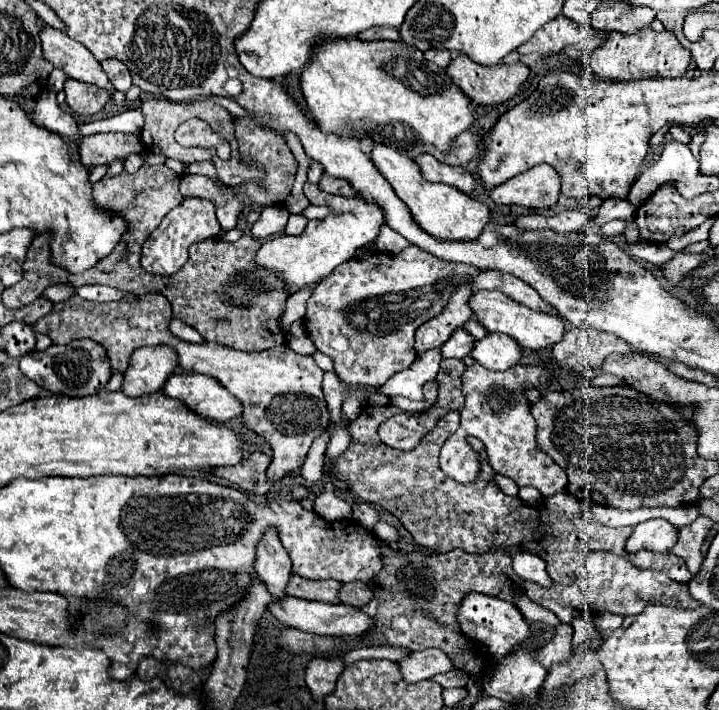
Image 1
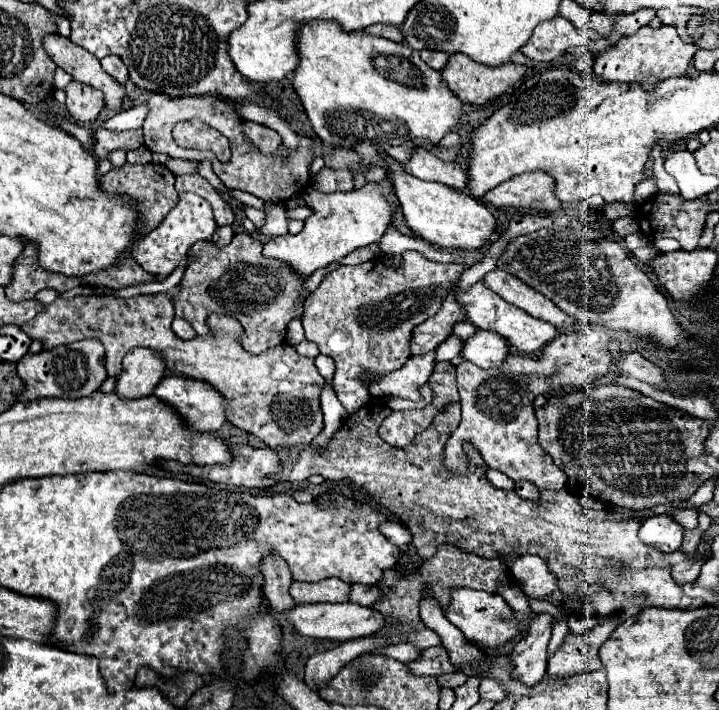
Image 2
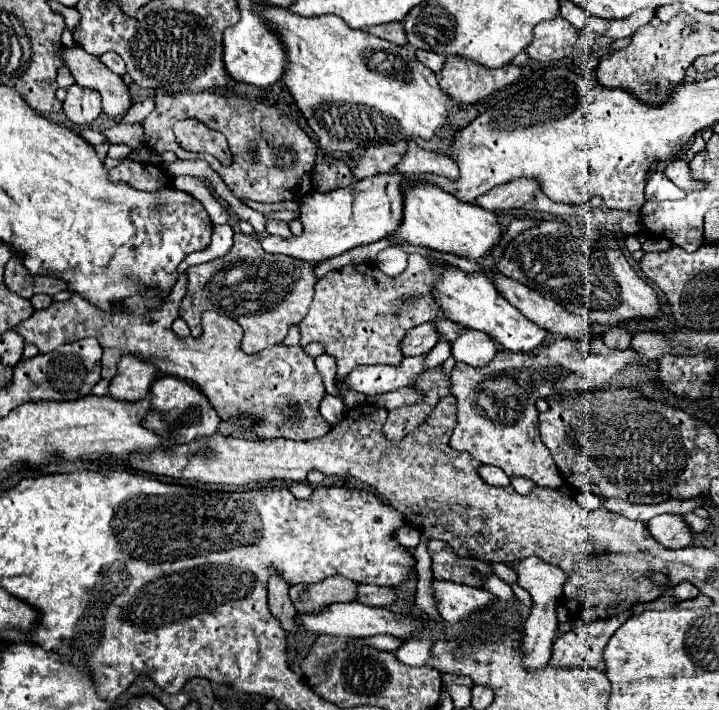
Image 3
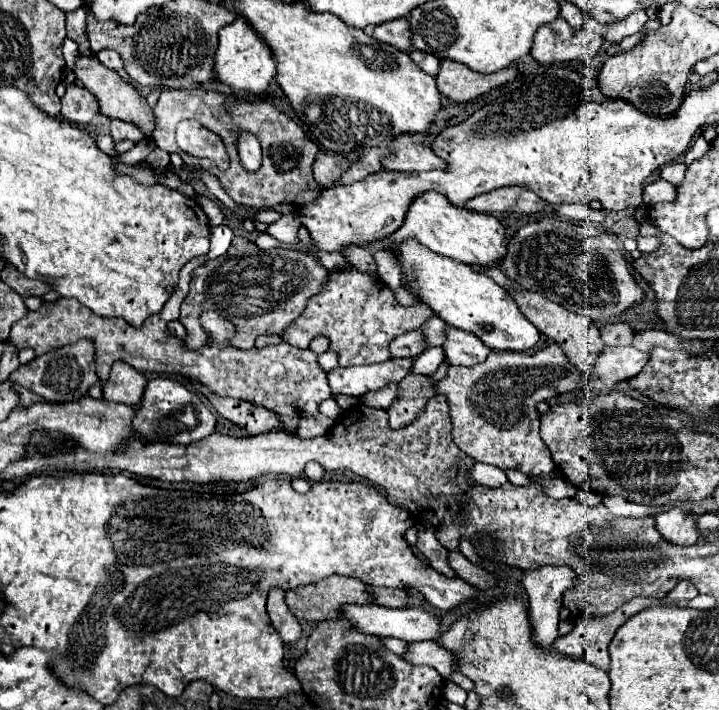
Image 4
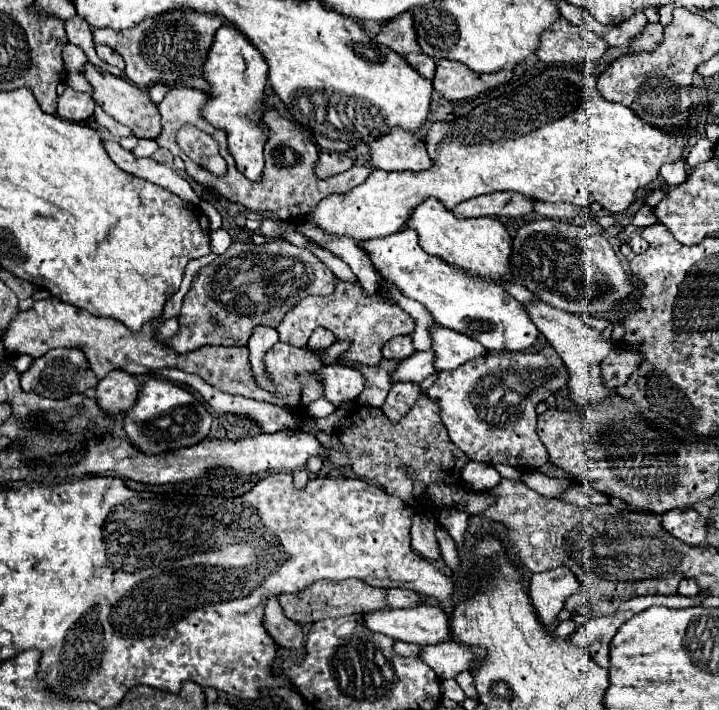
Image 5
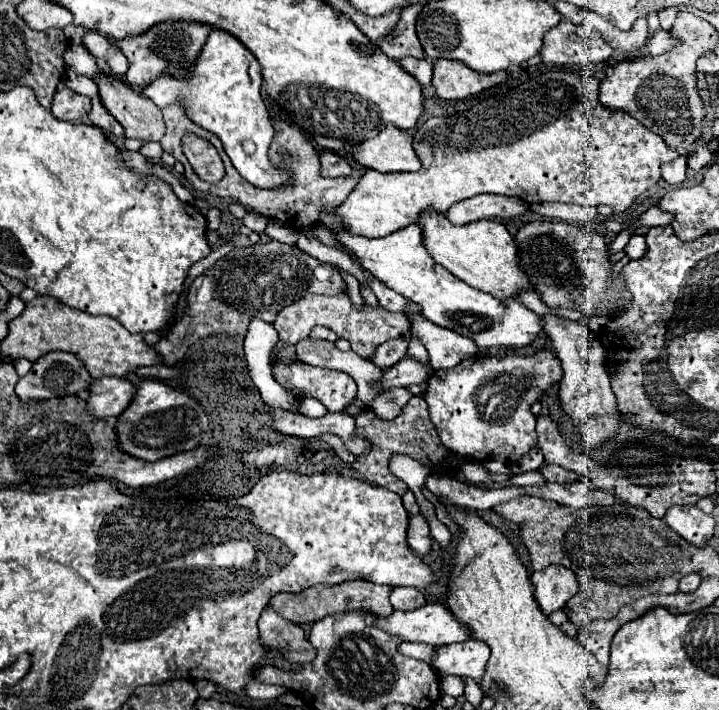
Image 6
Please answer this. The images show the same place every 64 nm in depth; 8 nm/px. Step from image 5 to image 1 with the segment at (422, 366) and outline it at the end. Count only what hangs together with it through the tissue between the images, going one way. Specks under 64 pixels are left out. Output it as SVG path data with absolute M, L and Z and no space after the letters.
M460 326L446 344L442 344L442 356L444 358L466 358L470 354L470 344L474 344L474 336L464 328Z

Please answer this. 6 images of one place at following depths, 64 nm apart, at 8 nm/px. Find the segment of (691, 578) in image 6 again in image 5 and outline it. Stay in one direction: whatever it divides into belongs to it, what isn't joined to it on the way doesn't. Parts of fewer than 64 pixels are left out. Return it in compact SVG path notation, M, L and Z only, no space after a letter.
M684 578L684 580L680 582L680 586L678 586L678 594L680 594L680 596L686 596L686 598L698 596L698 586L696 586L696 582Z

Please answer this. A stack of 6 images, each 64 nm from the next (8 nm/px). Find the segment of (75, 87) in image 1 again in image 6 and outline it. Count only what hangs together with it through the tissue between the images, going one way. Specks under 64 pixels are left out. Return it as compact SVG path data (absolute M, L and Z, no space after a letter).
M70 88L58 90L54 96L54 104L52 104L52 114L58 120L66 120L66 122L74 122L74 120L82 120L88 116L92 104L88 96L76 94Z

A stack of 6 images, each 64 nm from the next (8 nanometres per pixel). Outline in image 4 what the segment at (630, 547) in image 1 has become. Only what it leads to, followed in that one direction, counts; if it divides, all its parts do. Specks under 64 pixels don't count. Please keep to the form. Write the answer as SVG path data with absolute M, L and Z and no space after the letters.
M684 508L664 510L654 518L660 536L676 546L692 546L698 540L698 530L692 512Z

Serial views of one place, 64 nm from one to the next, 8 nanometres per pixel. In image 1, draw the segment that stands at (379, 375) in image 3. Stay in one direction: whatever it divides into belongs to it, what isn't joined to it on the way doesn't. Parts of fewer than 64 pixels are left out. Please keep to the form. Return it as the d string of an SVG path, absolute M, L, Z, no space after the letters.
M432 348L424 354L418 354L414 364L410 368L406 368L404 372L394 374L380 388L380 392L384 392L390 398L406 396L410 400L420 400L422 398L422 384L428 380L434 380L434 376L438 374L440 362L442 362L440 348Z

